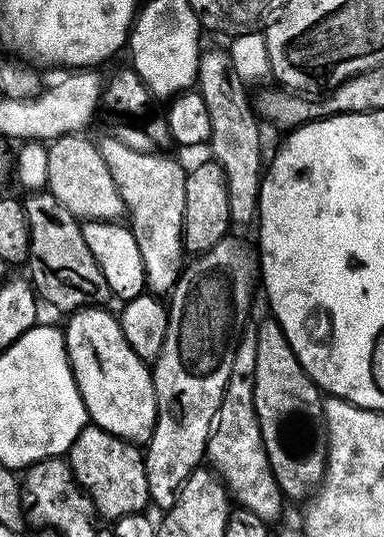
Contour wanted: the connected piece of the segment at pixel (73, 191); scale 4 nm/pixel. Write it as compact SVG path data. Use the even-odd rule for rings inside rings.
M75 134L58 137L47 145L48 149L48 187L66 210L70 210L77 218L101 219L109 222L117 219L116 215L124 212L124 204L120 200L118 190L114 186L114 178L110 178L110 170L102 158L99 147L91 144L87 135Z

